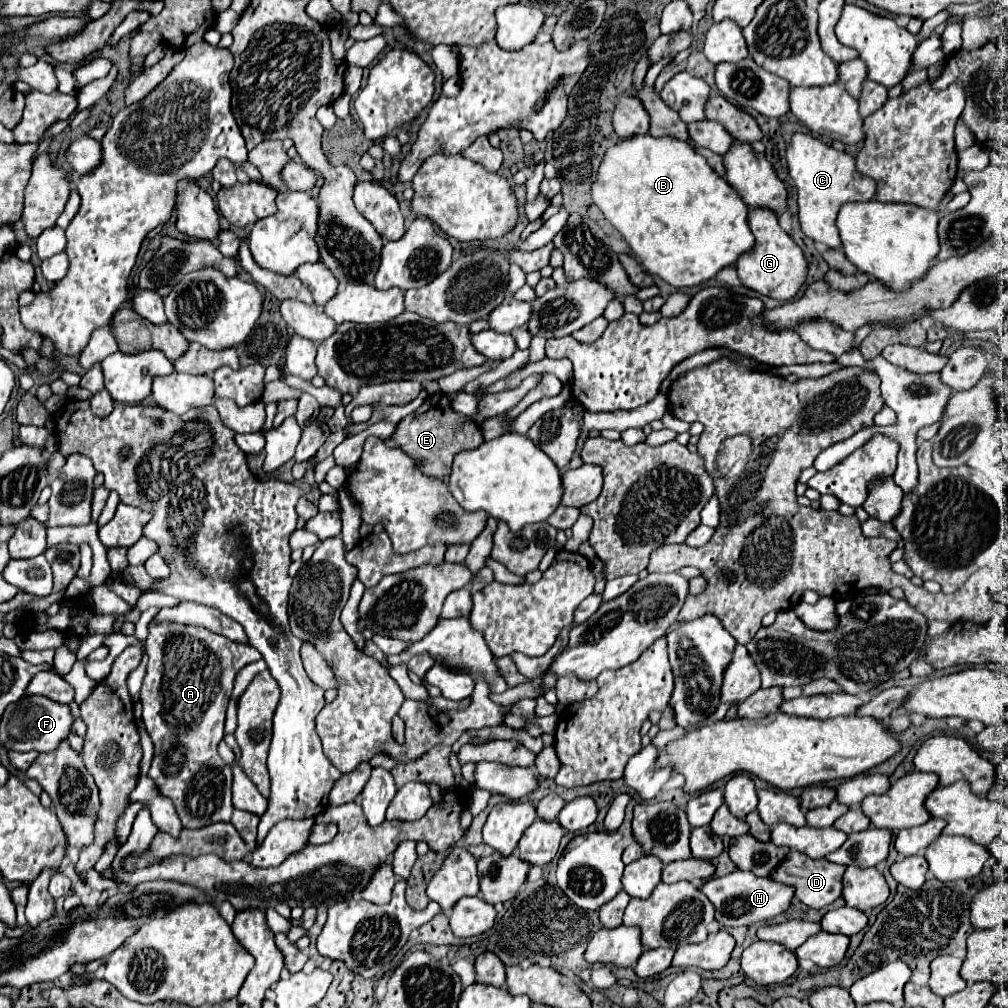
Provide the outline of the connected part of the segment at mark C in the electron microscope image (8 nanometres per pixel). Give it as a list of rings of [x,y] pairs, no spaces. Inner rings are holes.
[[[804,133],[792,135],[786,149],[786,163],[788,175],[798,189],[798,219],[804,235],[812,241],[820,241],[832,249],[838,249],[842,245],[836,227],[836,215],[840,205],[846,201],[870,201],[876,193],[876,183],[870,177],[858,173],[852,155],[836,151],[820,139]]]

